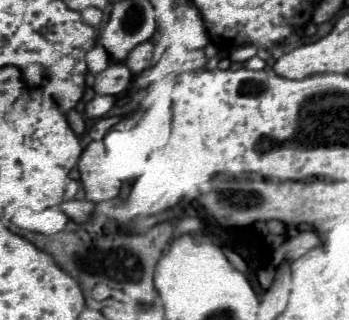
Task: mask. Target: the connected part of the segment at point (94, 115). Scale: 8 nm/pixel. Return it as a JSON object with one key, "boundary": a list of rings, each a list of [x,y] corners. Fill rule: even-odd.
{"boundary":[[[124,91],[124,93],[120,93],[120,95],[96,95],[90,103],[86,103],[84,115],[90,117],[90,119],[100,119],[100,117],[104,117],[104,115],[116,105],[116,101],[122,99],[126,93],[128,93],[128,91]]]}

